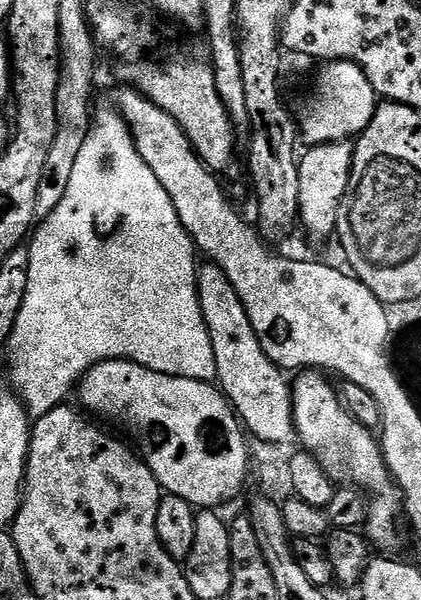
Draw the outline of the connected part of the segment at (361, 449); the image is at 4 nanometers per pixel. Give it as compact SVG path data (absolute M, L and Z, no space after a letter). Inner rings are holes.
M310 369L292 380L296 438L305 442L304 450L316 457L334 484L356 485L368 492L371 502L368 504L367 538L374 548L393 547L397 543L397 518L403 515L401 488L389 473L378 436L346 409L338 388L333 388L325 379L328 378L322 372Z

